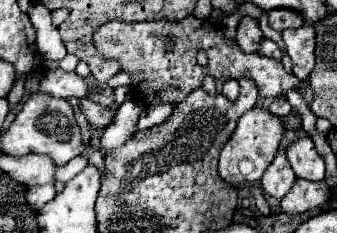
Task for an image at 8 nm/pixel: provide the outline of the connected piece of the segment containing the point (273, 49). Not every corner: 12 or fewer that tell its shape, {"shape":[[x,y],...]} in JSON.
{"shape":[[263,39],[259,53],[277,61],[283,51],[273,39]]}

